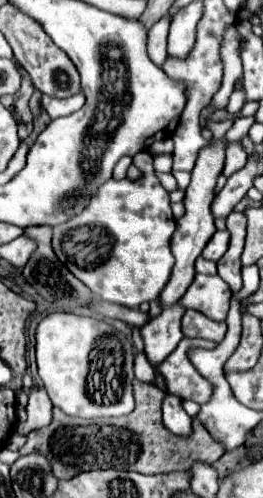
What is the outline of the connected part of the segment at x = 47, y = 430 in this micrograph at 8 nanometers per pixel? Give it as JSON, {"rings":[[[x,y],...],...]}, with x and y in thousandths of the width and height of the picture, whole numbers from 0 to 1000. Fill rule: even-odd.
{"rings":[[[506,765],[513,821],[483,837],[430,841],[308,841],[247,833],[232,821],[202,817],[202,845],[141,865],[103,873],[103,890],[80,898],[80,914],[156,910],[186,922],[202,954],[217,962],[278,962],[308,946],[346,942],[468,942],[498,946],[498,934],[521,950],[589,954],[643,946],[719,946],[749,926],[817,930],[856,898],[825,890],[764,845],[741,845],[741,861],[719,878],[658,873],[612,845],[612,805],[620,785],[589,773]],[[255,890],[255,898],[247,898]]]}

